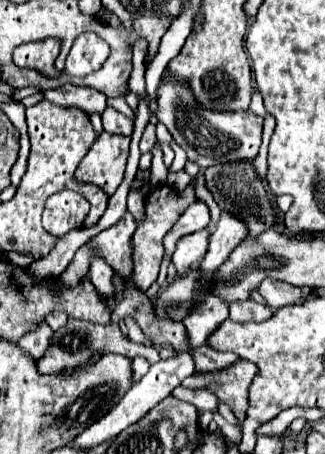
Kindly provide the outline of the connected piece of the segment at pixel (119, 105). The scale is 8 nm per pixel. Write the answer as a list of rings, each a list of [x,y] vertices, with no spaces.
[[[124,96],[116,97],[116,98],[108,98],[107,99],[107,106],[113,107],[117,111],[121,112],[131,120],[135,120],[135,113],[132,109],[128,106],[125,101]]]

